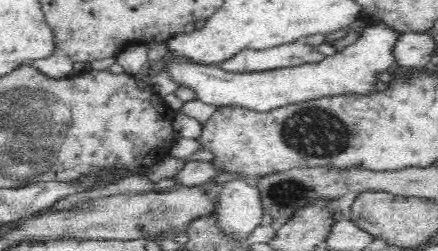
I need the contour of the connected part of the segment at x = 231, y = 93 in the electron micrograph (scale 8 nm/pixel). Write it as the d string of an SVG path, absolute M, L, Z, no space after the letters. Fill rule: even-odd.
M380 23L359 26L359 37L334 55L325 56L319 62L302 66L281 68L266 72L236 74L224 72L219 66L203 66L186 63L183 60L166 59L163 68L180 85L193 88L198 99L218 107L246 107L254 112L266 112L282 105L299 103L304 100L319 99L336 95L370 96L381 90L378 74L390 70L394 65L391 48L398 32ZM376 84L380 84L376 90Z

